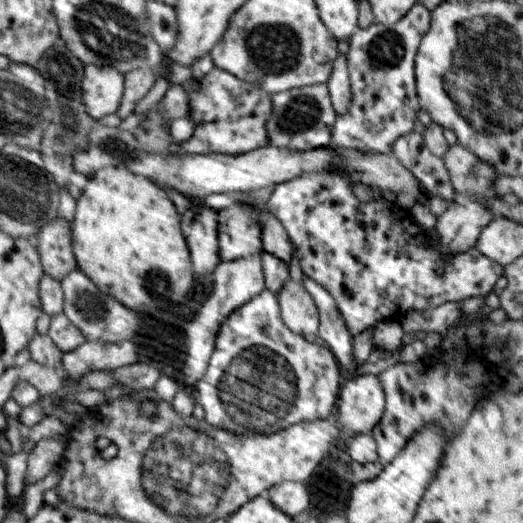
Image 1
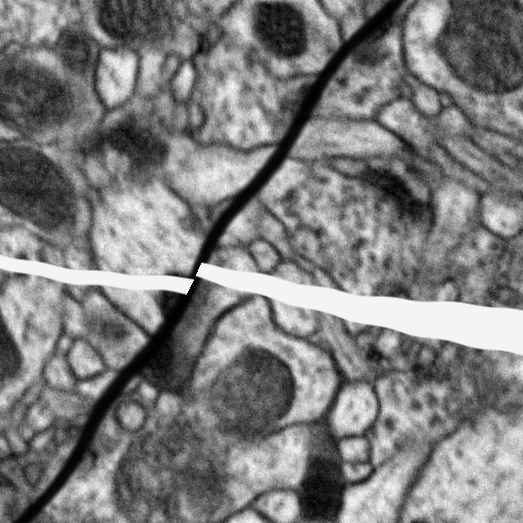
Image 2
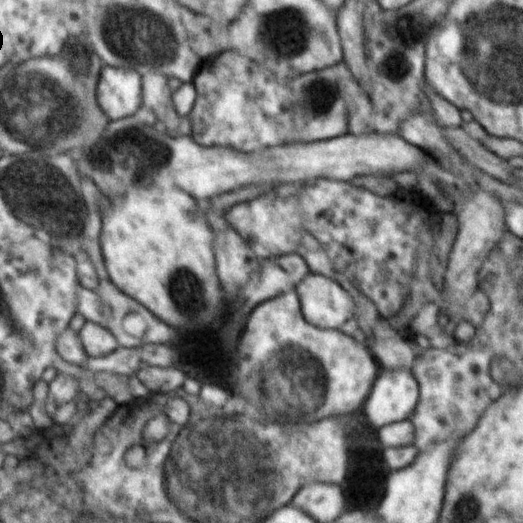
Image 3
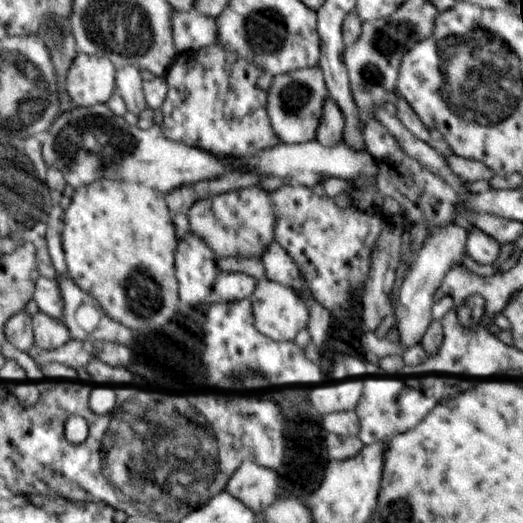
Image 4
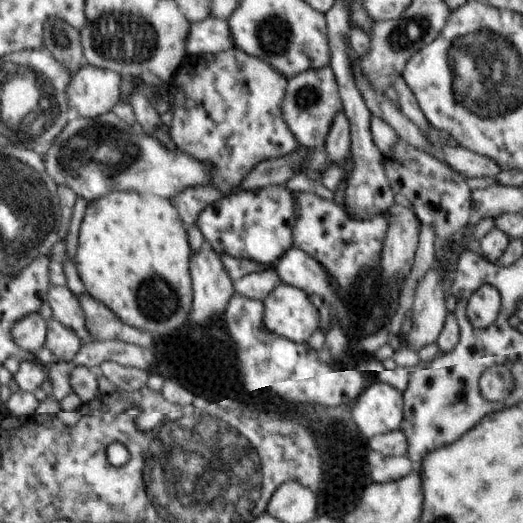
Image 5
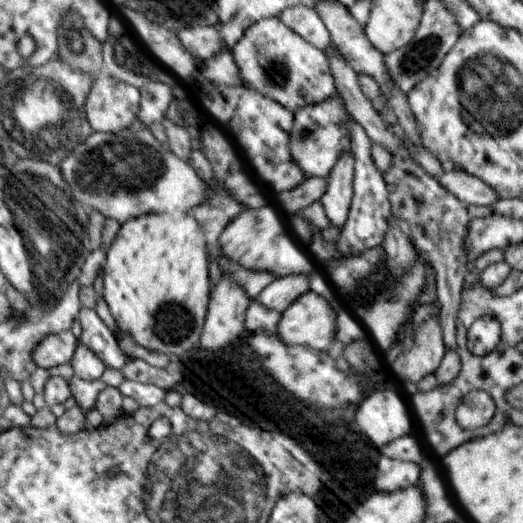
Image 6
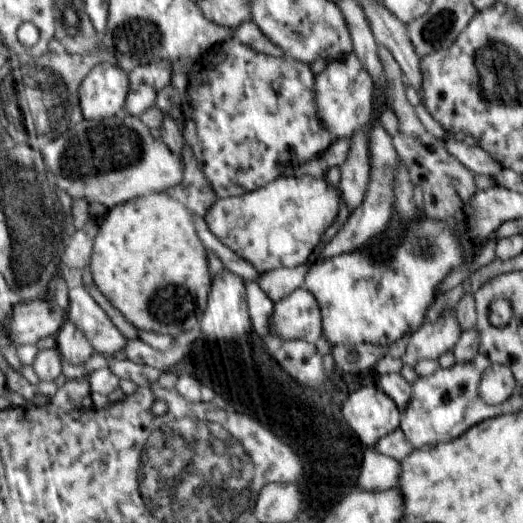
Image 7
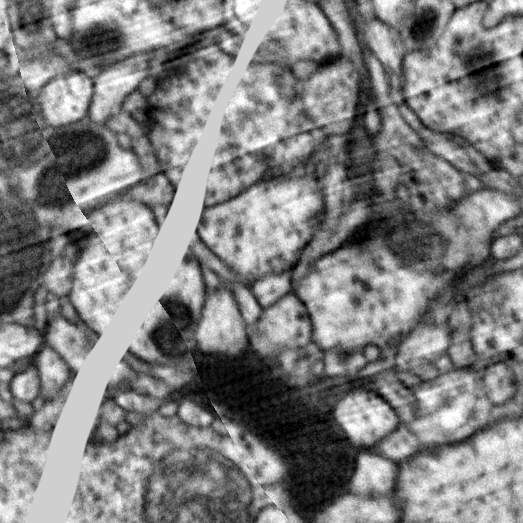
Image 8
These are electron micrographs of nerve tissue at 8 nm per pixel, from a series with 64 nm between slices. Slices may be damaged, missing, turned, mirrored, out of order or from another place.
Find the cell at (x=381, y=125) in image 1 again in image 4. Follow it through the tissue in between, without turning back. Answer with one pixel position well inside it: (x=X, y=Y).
(x=374, y=63)

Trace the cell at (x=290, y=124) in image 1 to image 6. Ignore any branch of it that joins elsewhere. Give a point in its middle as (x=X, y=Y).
(x=321, y=136)

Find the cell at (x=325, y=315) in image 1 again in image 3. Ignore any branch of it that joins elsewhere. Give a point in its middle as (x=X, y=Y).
(x=392, y=352)

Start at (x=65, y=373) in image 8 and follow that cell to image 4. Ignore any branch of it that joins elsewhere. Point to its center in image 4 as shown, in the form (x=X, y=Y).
(x=50, y=334)

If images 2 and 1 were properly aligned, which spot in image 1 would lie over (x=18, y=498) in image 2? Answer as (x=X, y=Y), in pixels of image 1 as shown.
(x=13, y=469)

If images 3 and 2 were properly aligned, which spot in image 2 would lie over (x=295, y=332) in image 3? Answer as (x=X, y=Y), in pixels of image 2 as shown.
(x=266, y=339)

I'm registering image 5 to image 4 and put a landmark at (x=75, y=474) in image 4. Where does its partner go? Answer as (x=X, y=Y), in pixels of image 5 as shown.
(x=117, y=495)

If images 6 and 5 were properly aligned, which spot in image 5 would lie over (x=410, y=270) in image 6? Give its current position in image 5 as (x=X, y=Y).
(x=411, y=244)

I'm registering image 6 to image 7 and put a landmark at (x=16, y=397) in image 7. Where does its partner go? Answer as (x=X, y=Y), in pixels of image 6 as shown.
(x=24, y=417)

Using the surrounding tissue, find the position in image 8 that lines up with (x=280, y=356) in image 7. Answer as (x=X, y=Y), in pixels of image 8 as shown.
(x=271, y=361)

